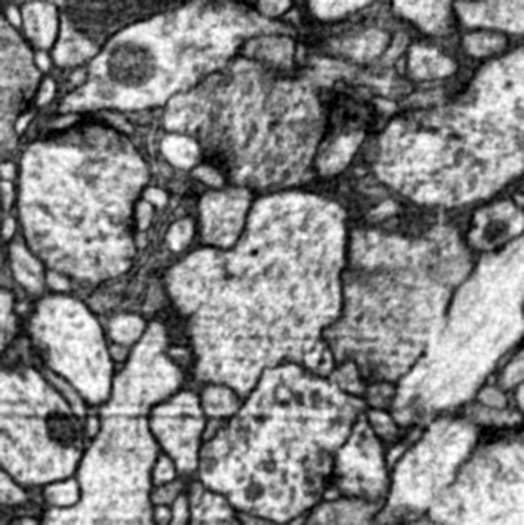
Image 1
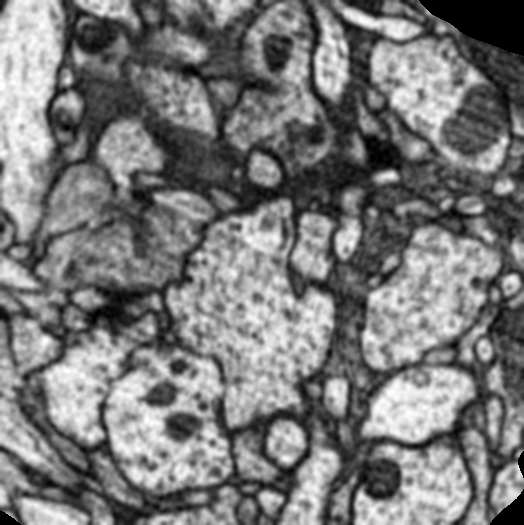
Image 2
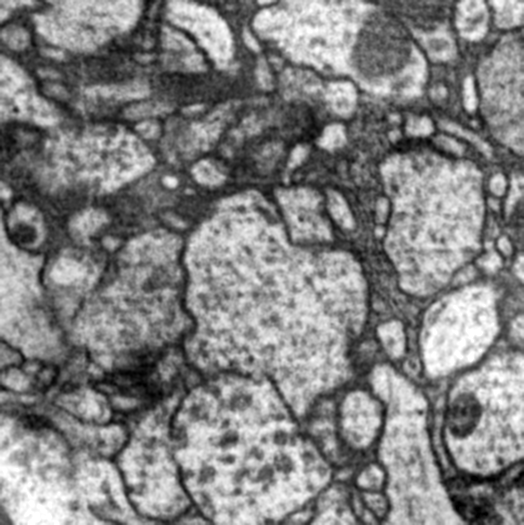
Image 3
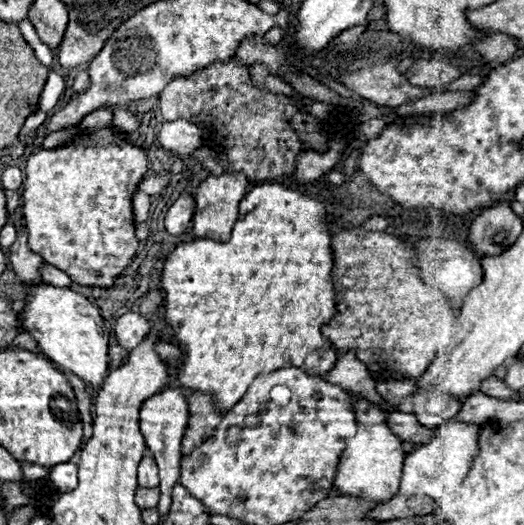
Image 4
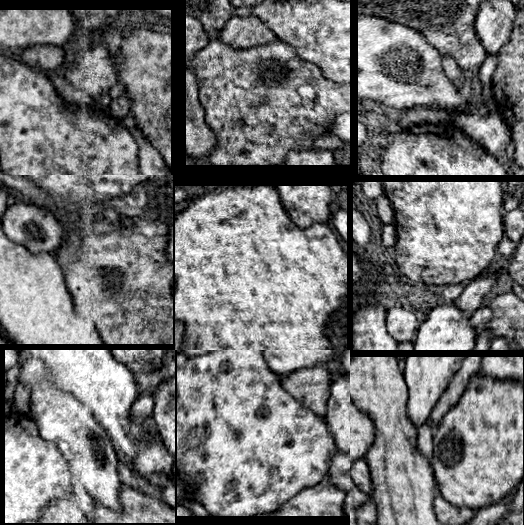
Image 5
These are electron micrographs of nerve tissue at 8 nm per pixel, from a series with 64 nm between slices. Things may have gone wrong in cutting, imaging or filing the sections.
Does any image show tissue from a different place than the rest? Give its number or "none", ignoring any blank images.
none

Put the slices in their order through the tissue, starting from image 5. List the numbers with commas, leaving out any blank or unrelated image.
5, 1, 4, 3, 2

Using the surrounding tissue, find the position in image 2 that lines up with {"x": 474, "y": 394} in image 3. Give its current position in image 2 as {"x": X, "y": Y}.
{"x": 398, "y": 473}

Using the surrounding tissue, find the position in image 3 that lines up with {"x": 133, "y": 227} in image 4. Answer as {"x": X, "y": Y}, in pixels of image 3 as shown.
{"x": 387, "y": 232}

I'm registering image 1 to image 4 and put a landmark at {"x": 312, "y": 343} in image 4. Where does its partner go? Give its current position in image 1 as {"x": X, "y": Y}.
{"x": 312, "y": 341}

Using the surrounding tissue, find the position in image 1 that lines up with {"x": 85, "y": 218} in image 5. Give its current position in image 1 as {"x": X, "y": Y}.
{"x": 440, "y": 223}

